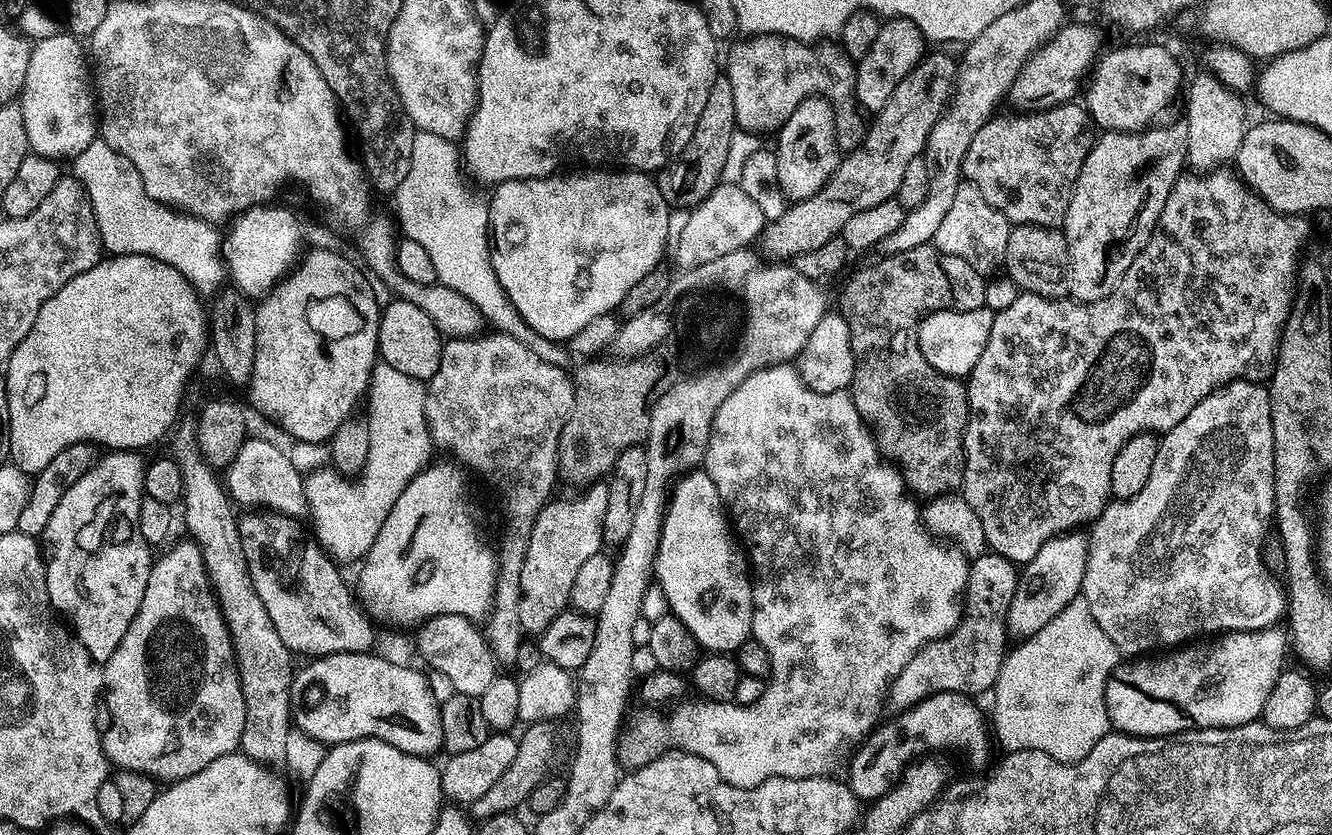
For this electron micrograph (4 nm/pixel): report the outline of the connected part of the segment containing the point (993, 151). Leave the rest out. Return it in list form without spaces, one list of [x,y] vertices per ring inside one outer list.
[[[1080,102],[1020,111],[1024,112],[1012,112],[1009,116],[997,114],[986,122],[986,126],[982,126],[982,130],[978,130],[978,134],[974,134],[970,150],[966,150],[964,176],[973,180],[978,190],[982,190],[982,198],[986,198],[986,202],[990,202],[990,206],[998,209],[1013,225],[1037,224],[1060,228],[1080,176],[1082,162],[1086,162],[1086,154],[1090,154],[1092,145],[1096,143],[1097,129],[1087,107]]]

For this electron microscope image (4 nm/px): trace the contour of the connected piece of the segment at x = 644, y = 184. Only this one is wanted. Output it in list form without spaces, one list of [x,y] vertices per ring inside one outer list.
[[[584,170],[588,172],[580,172],[577,176],[560,176],[564,174],[553,174],[551,176],[543,177],[539,180],[507,180],[502,184],[497,184],[491,189],[492,202],[487,205],[489,214],[490,225],[490,241],[491,241],[491,258],[493,264],[494,274],[497,275],[497,280],[501,284],[502,290],[509,296],[510,302],[517,308],[518,314],[521,318],[533,327],[538,334],[542,334],[542,337],[552,339],[559,342],[571,341],[574,334],[578,334],[578,330],[582,330],[582,326],[586,326],[586,322],[592,321],[594,318],[598,318],[598,314],[606,314],[607,312],[616,312],[617,309],[623,305],[626,294],[630,294],[630,290],[638,283],[642,278],[646,278],[646,274],[650,274],[650,270],[654,270],[665,259],[664,248],[669,247],[668,243],[668,214],[670,211],[670,205],[666,202],[666,198],[662,194],[662,190],[656,184],[655,179],[647,172],[634,172],[631,170]]]

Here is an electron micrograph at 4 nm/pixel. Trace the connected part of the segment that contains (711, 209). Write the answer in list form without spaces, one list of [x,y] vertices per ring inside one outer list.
[[[721,182],[706,199],[688,212],[686,226],[674,245],[676,260],[684,270],[706,266],[706,262],[714,262],[714,258],[722,258],[722,254],[755,245],[755,240],[761,239],[765,227],[764,215],[762,210],[758,210],[754,198],[750,198],[739,183]]]

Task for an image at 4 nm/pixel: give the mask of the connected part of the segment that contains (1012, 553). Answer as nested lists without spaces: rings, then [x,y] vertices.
[[[1217,170],[1206,175],[1181,175],[1170,190],[1170,198],[1166,198],[1166,206],[1162,206],[1162,214],[1146,246],[1124,268],[1118,286],[1114,286],[1114,290],[1106,294],[1106,298],[1082,304],[1071,298],[1053,298],[1021,291],[1016,294],[1020,296],[1014,297],[1004,309],[996,312],[994,326],[990,329],[990,342],[986,342],[982,358],[978,358],[974,370],[966,377],[968,421],[964,431],[962,494],[982,522],[988,548],[1011,564],[1028,564],[1030,558],[1034,558],[1034,554],[1038,554],[1038,550],[1042,550],[1042,546],[1050,538],[1073,531],[1084,526],[1080,524],[1087,525],[1100,517],[1112,496],[1110,466],[1114,466],[1118,450],[1122,450],[1124,443],[1134,438],[1134,434],[1169,432],[1174,426],[1178,426],[1178,422],[1182,422],[1182,418],[1186,418],[1186,414],[1190,414],[1190,410],[1194,410],[1194,406],[1198,406],[1198,402],[1202,402],[1202,398],[1206,398],[1223,384],[1229,384],[1231,380],[1264,382],[1271,377],[1276,365],[1280,335],[1292,309],[1296,265],[1301,255],[1300,246],[1304,242],[1305,217],[1286,216],[1283,212],[1273,211],[1248,188],[1239,175],[1229,172]]]

